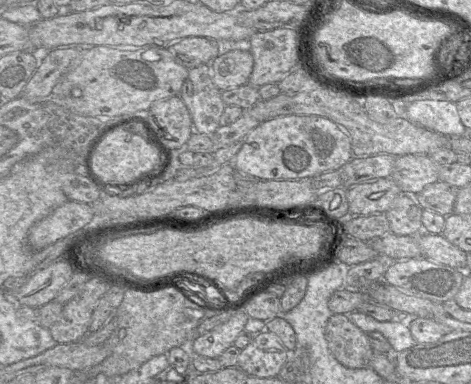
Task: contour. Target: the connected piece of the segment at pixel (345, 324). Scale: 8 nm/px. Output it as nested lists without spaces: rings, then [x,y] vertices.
[[[333,314],[325,328],[328,348],[334,358],[347,368],[369,366],[373,351],[367,334],[345,314]]]

